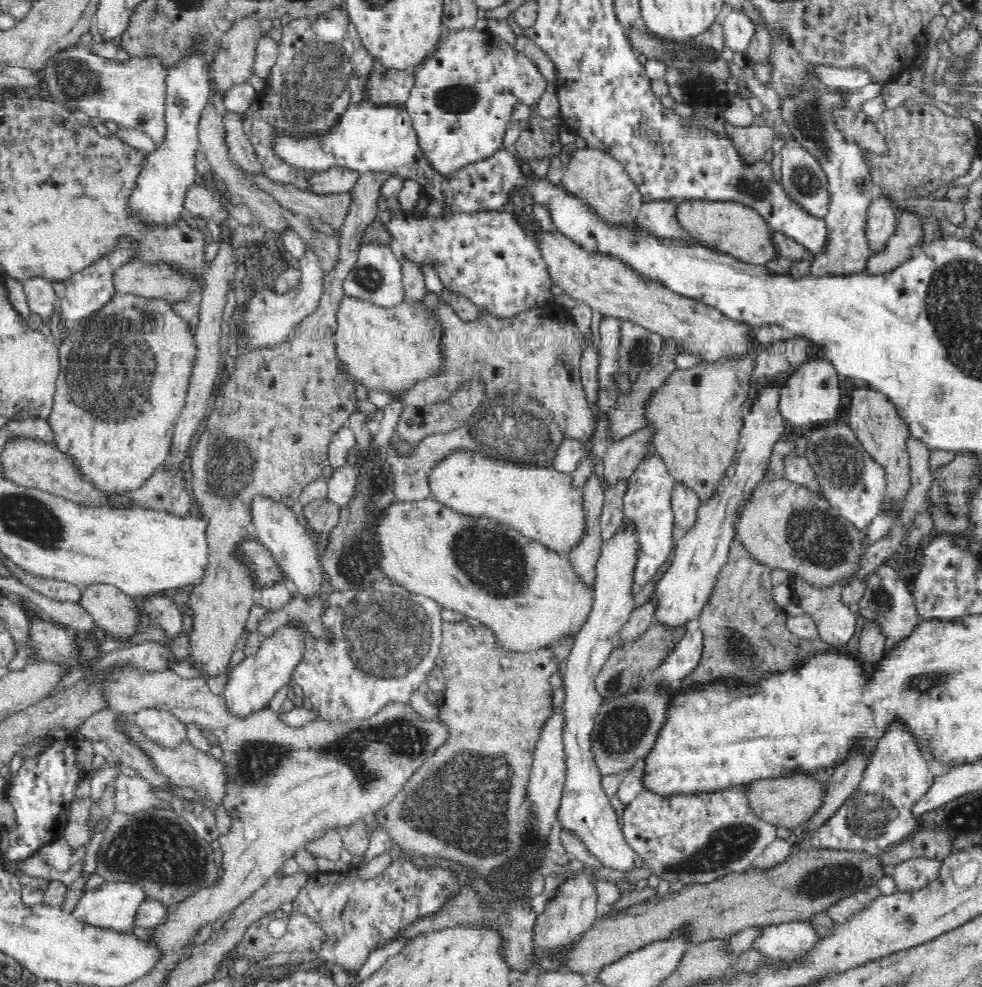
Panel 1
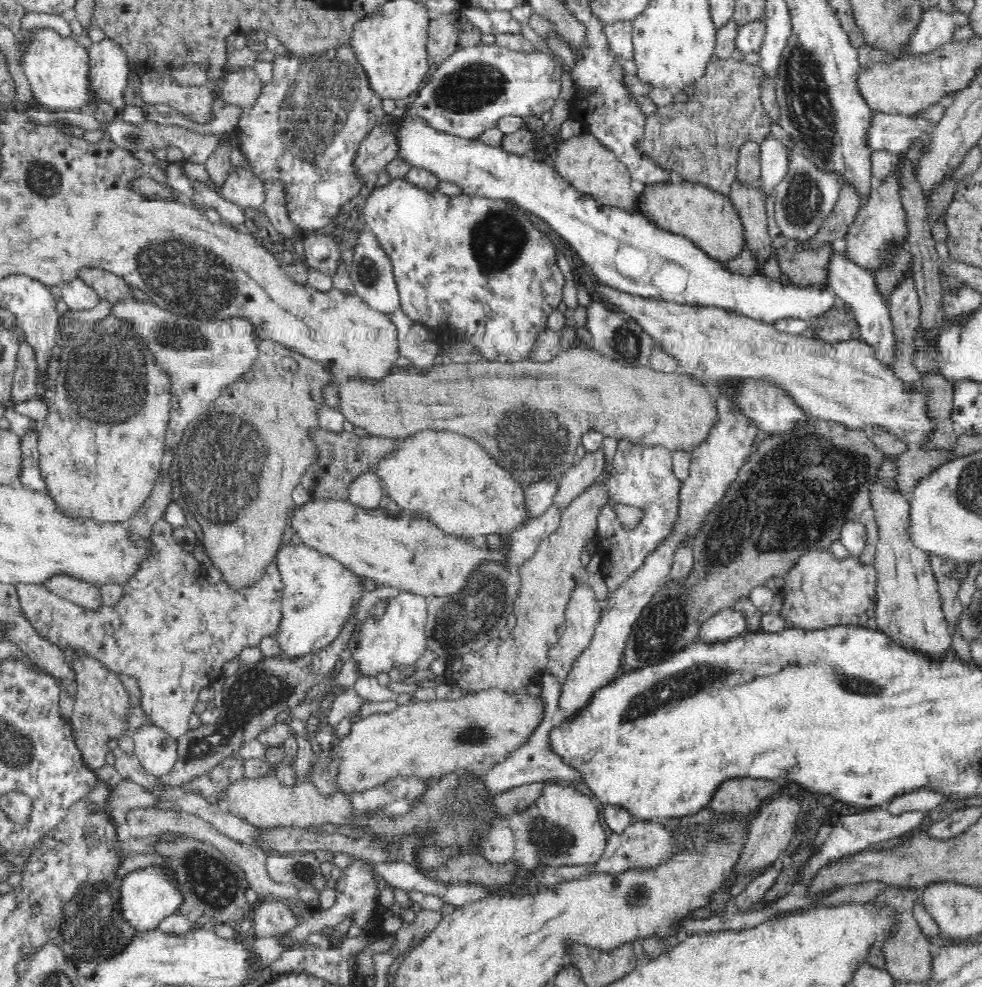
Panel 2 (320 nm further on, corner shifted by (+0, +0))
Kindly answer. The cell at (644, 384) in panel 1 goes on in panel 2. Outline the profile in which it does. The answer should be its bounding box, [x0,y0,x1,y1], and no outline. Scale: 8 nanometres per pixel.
[554,447,606,510]

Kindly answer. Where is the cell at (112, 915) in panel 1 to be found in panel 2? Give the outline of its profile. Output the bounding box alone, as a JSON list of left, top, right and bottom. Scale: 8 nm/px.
[120,866,182,933]

